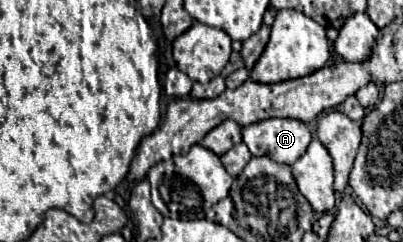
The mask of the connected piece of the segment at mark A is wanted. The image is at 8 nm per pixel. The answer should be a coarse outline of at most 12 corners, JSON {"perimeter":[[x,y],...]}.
{"perimeter":[[265,119],[243,127],[253,155],[293,165],[311,133],[297,119]]}

